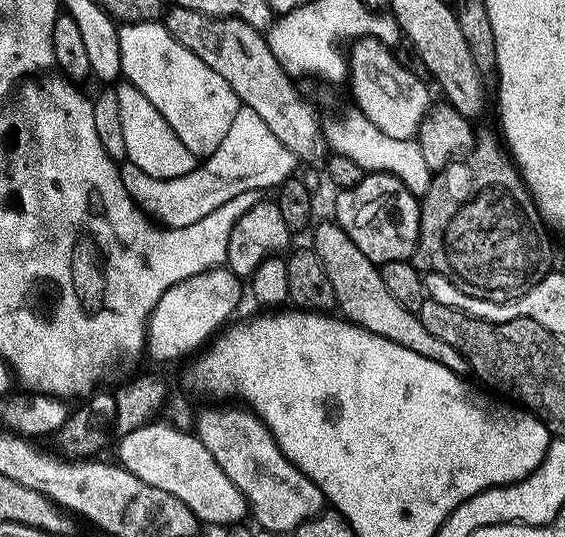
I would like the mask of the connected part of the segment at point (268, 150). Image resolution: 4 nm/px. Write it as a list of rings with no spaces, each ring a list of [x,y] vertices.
[[[242,106],[224,142],[220,142],[220,150],[205,157],[192,174],[184,174],[184,178],[160,180],[144,174],[129,162],[123,163],[120,171],[130,199],[147,217],[153,218],[163,228],[187,228],[204,222],[208,214],[216,214],[220,206],[228,206],[228,202],[232,202],[232,198],[240,198],[240,194],[269,193],[269,188],[280,187],[299,168],[300,161],[277,140],[264,124],[264,119],[256,111]]]

